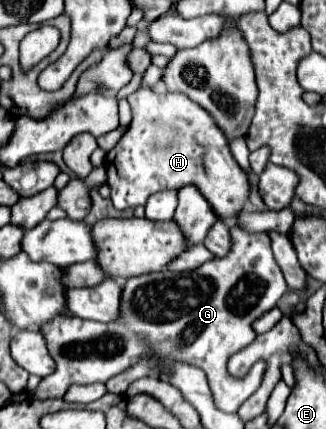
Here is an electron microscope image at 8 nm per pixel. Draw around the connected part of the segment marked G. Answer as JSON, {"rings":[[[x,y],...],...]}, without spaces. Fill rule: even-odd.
{"rings":[[[231,226],[231,238],[233,238],[233,250],[229,256],[215,258],[197,270],[191,270],[191,272],[161,270],[161,272],[129,278],[123,288],[121,316],[117,322],[99,324],[99,322],[87,322],[75,316],[55,318],[55,322],[51,322],[51,326],[47,326],[47,330],[41,330],[41,332],[47,340],[49,354],[57,362],[57,370],[51,376],[45,376],[37,386],[37,390],[29,393],[29,396],[39,400],[63,398],[63,394],[67,392],[67,386],[71,384],[107,382],[109,378],[133,366],[143,354],[157,352],[165,358],[177,358],[181,362],[199,366],[207,374],[215,406],[223,412],[237,412],[239,406],[259,388],[261,376],[265,372],[265,364],[263,362],[253,364],[253,368],[243,378],[233,378],[227,370],[227,360],[255,340],[255,330],[251,324],[261,314],[275,308],[275,300],[279,300],[286,293],[287,284],[273,258],[271,238],[267,232],[255,234],[255,232],[243,230],[241,226]]]}

